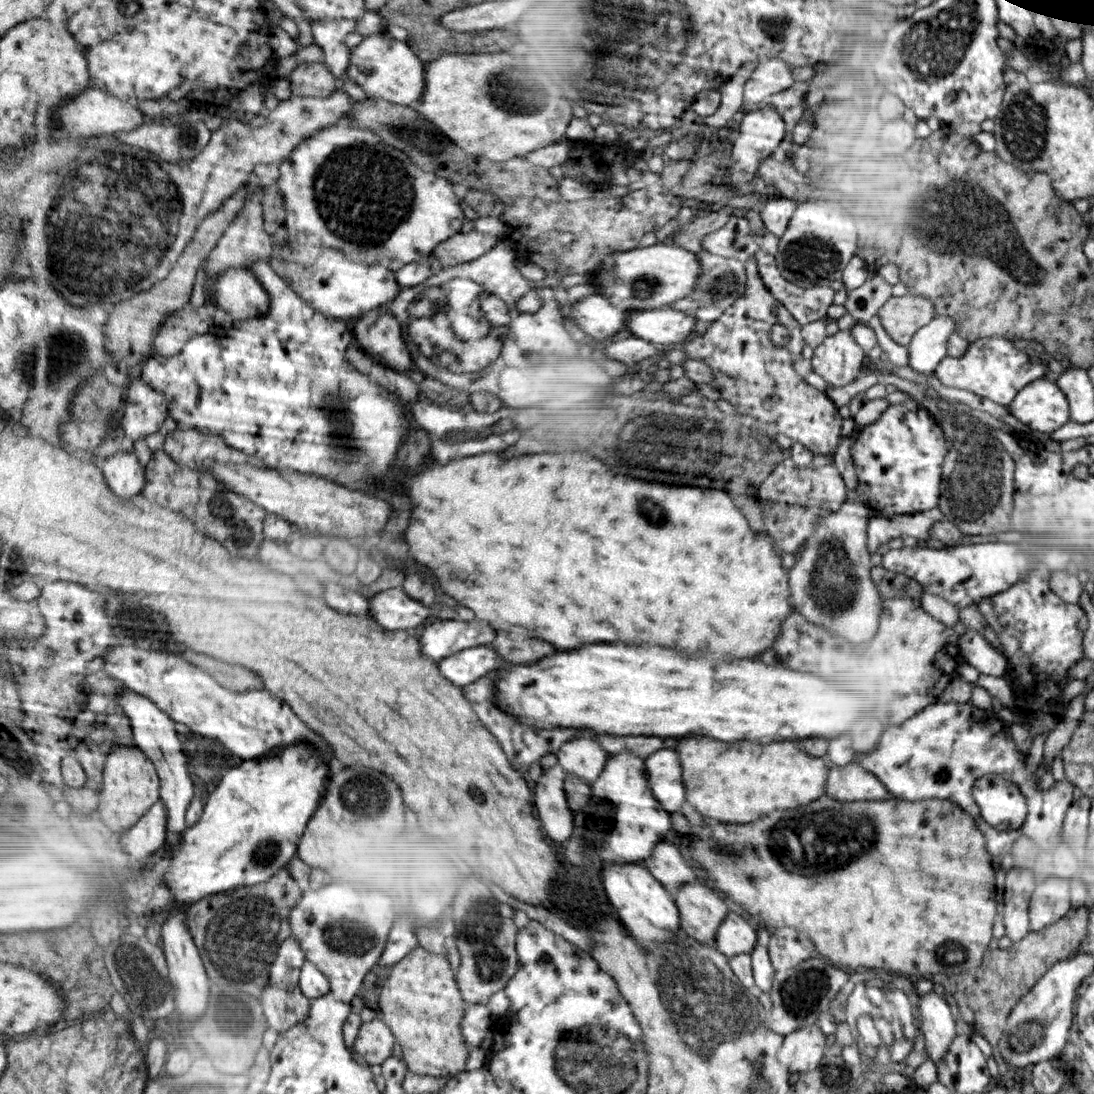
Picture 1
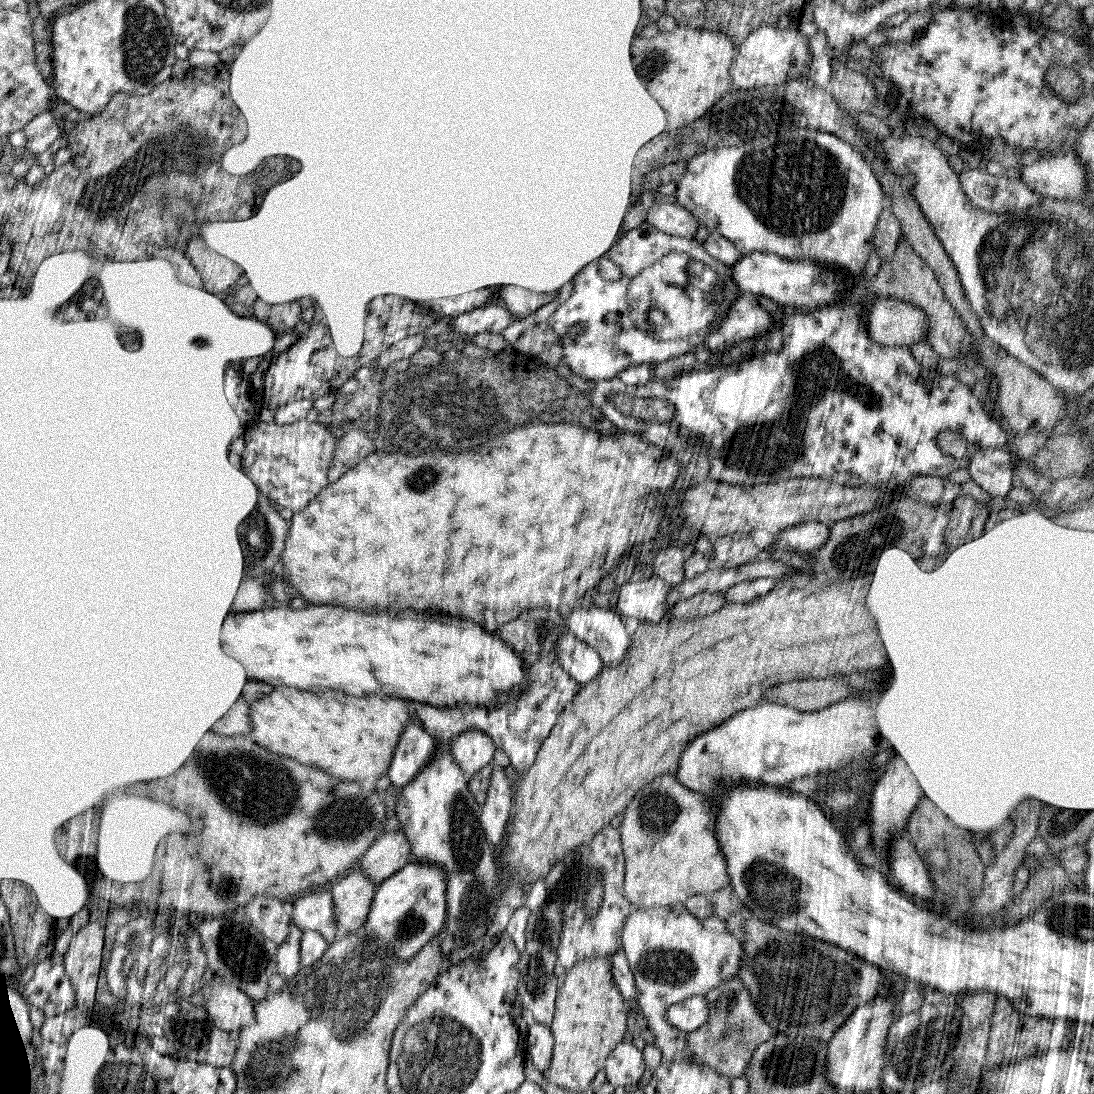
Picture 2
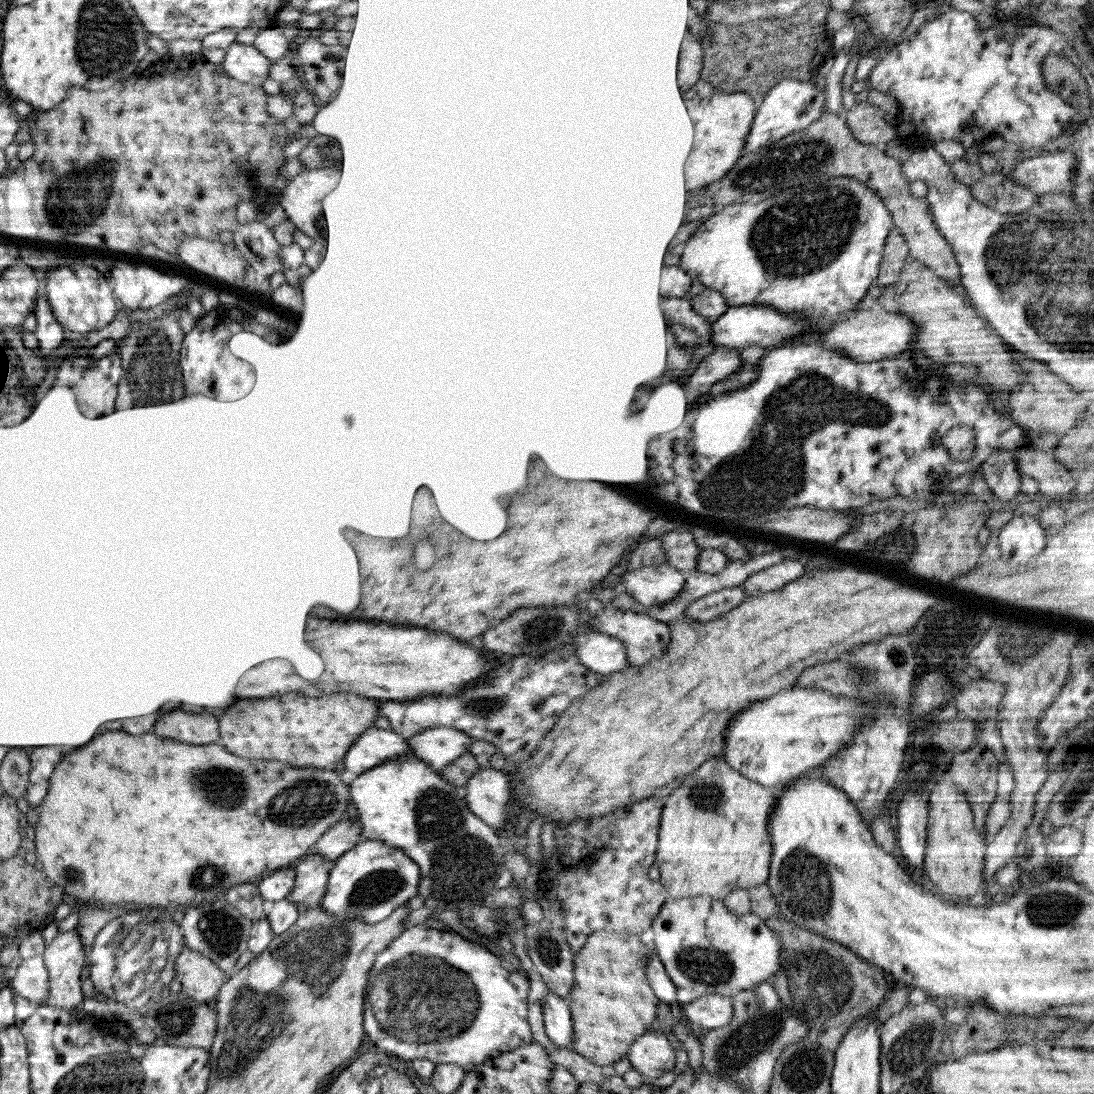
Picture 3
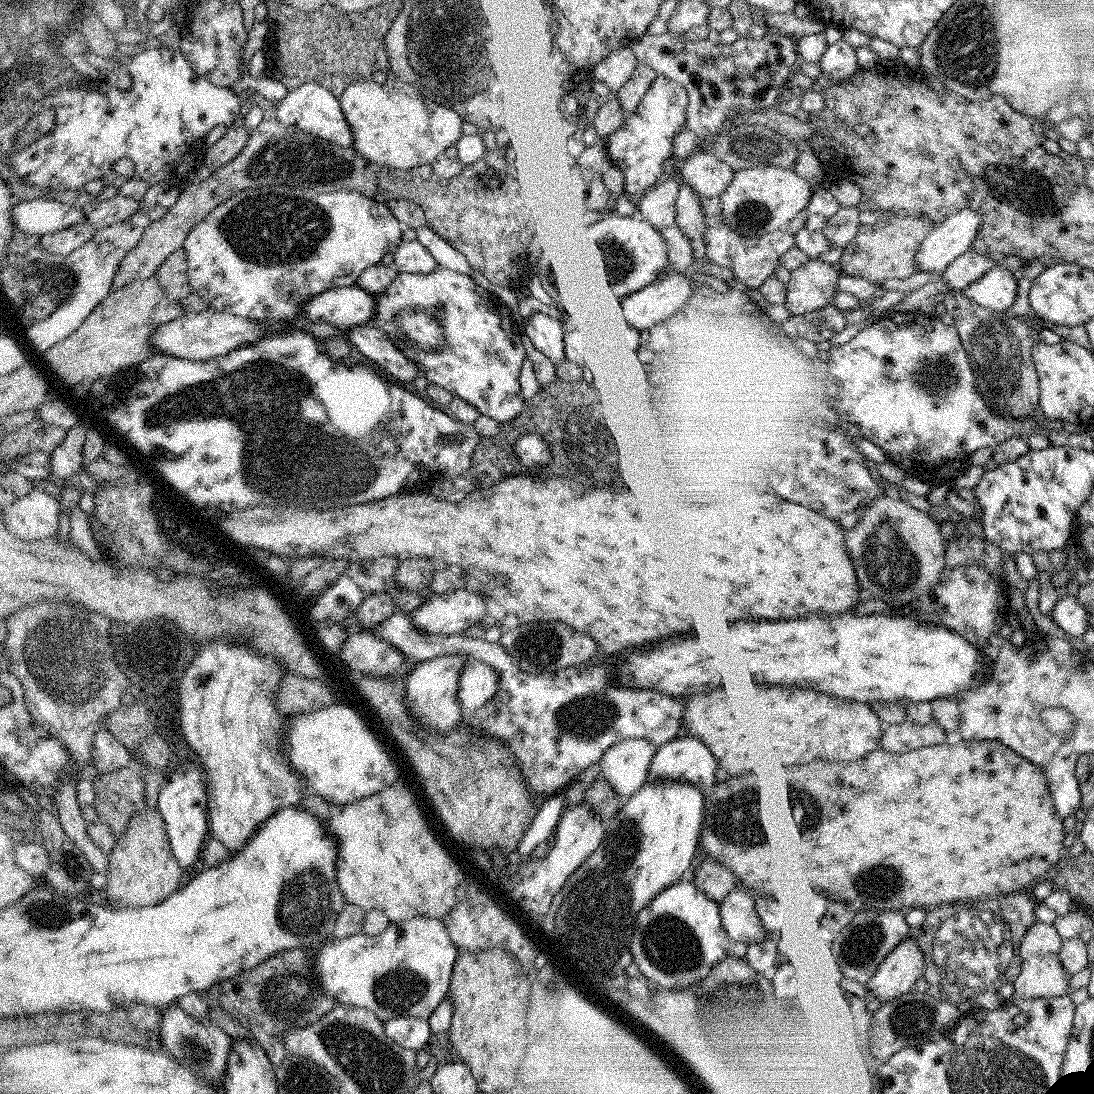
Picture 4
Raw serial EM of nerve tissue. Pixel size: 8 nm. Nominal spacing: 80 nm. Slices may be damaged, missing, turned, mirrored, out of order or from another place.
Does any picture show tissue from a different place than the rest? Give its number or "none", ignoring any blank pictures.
none

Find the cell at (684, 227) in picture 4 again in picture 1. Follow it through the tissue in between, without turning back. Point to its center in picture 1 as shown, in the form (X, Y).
(759, 378)

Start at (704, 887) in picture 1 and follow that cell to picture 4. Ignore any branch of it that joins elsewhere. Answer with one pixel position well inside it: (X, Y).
(738, 908)

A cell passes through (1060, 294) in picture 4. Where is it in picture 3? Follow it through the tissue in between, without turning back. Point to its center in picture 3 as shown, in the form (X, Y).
(79, 299)

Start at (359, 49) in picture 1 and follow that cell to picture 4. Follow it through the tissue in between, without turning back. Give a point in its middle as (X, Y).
(313, 107)

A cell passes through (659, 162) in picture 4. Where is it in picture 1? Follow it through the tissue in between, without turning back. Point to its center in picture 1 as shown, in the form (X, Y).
(760, 132)

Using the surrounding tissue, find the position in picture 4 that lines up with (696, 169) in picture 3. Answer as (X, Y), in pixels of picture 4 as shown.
(389, 151)

